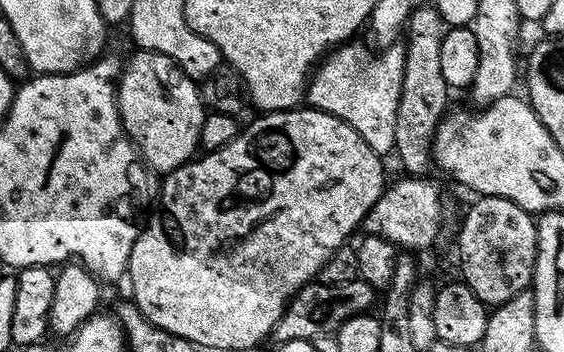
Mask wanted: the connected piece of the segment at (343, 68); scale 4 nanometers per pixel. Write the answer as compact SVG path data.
M346 42L330 51L310 75L307 100L320 112L331 114L351 126L379 154L392 153L395 142L399 96L403 90L405 53L400 43L372 56L358 42Z

